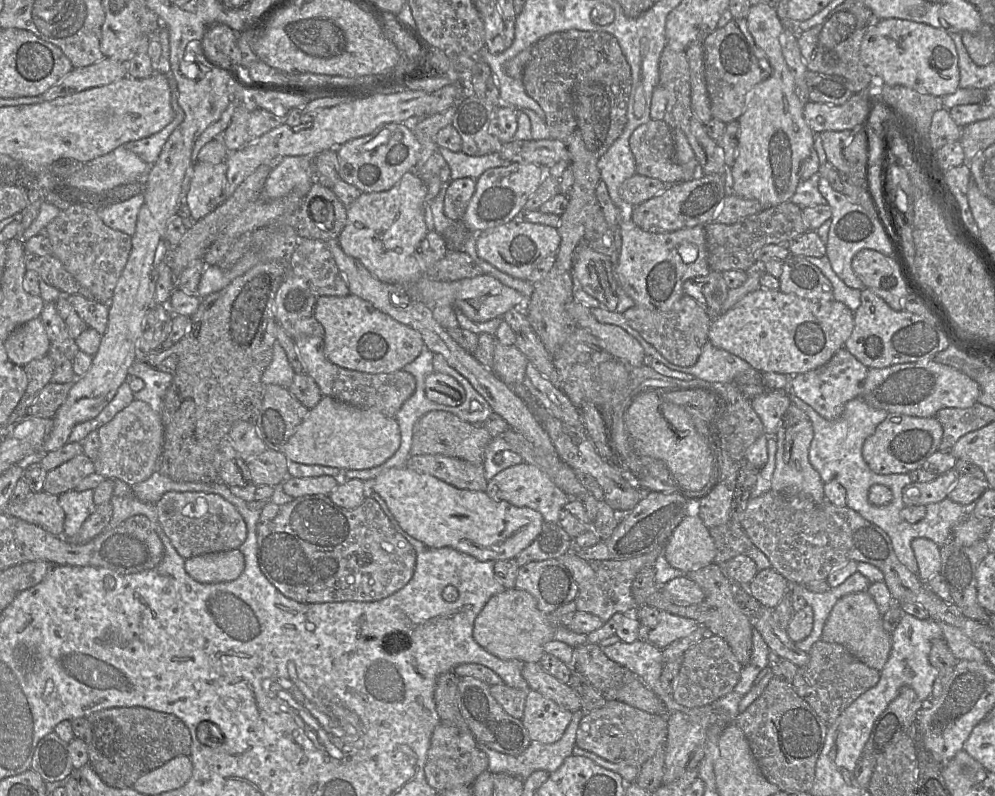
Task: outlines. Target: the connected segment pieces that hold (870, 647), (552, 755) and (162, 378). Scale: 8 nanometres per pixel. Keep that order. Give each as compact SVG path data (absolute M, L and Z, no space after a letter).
M867 591L848 594L836 602L824 624L821 640L843 645L865 665L878 671L887 662L892 644L892 636L884 629L882 615Z
M583 710L572 713L572 719L558 741L550 744L531 741L529 746L517 756L480 745L480 749L487 756L488 770L493 774L505 773L522 780L537 770L554 772L565 758L573 754L576 732L583 715Z
M139 356L132 364L128 374L144 382L143 389L133 393L133 399L146 402L156 413L161 413L163 398L173 380L172 375L150 366L143 356Z

